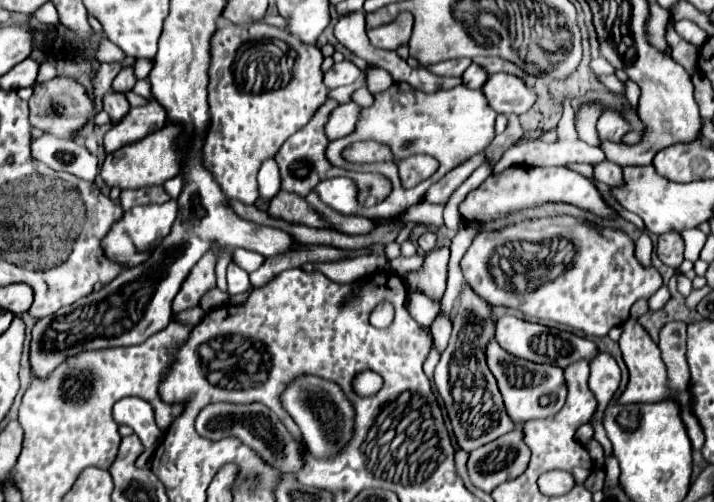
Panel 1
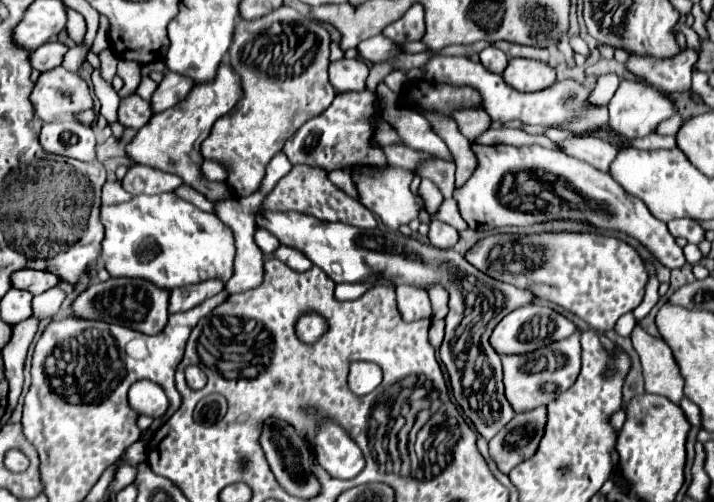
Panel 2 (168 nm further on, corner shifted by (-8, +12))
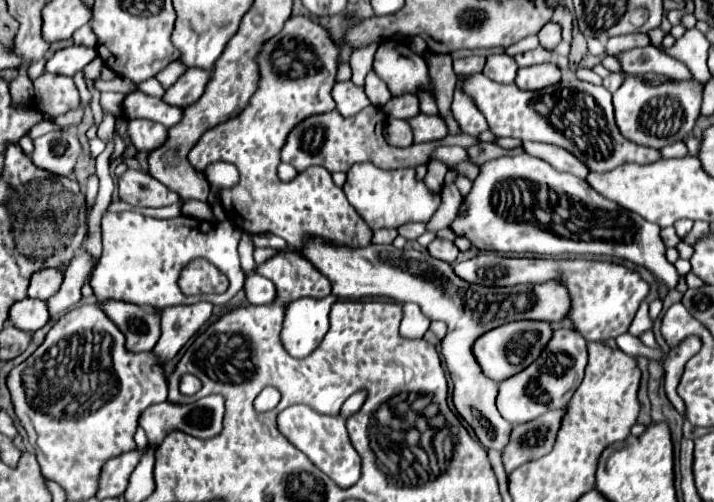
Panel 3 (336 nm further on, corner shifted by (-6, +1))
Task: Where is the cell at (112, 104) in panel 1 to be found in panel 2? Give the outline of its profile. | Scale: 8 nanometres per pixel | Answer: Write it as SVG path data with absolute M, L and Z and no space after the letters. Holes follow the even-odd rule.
M130 94L126 98L120 100L120 106L118 106L118 122L122 126L130 126L134 130L142 128L152 116L152 110L150 110L150 102L142 100L138 94Z

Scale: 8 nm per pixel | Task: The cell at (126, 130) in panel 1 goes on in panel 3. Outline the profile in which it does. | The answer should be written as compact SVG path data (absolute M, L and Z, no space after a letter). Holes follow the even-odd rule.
M190 67L166 93L164 93L164 101L168 105L178 105L178 107L188 107L192 103L196 103L202 93L206 83L210 81L214 71L200 71L200 67Z

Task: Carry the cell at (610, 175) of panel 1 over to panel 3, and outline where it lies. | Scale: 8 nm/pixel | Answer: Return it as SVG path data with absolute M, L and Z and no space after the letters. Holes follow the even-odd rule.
M522 141L522 149L524 149L524 153L528 153L532 157L544 159L552 167L556 167L556 171L566 171L566 173L572 173L580 179L586 179L586 175L588 175L588 167L584 163L580 163L572 153L568 153L562 147L548 145L548 143Z

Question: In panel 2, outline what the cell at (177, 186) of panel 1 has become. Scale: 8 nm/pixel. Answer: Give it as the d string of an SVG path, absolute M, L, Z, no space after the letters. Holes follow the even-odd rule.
M204 160L202 178L206 178L206 180L226 180L226 170L224 170L224 166L220 162Z

